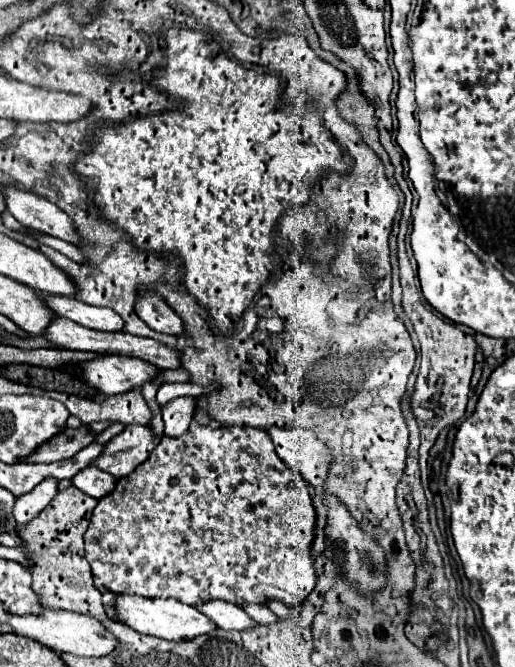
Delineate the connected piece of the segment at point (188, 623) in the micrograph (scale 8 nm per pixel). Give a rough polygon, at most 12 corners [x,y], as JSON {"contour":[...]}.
{"contour":[[113,594],[119,622],[141,634],[187,640],[217,628],[169,598]]}

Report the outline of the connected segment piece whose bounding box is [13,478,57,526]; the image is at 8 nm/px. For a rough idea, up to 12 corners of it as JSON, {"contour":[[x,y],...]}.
{"contour":[[45,478],[15,498],[17,526],[31,522],[57,494],[57,480]]}

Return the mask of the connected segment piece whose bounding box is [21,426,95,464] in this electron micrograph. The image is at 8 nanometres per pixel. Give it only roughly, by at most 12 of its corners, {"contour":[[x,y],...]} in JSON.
{"contour":[[85,426],[65,428],[21,462],[71,458],[95,440]]}

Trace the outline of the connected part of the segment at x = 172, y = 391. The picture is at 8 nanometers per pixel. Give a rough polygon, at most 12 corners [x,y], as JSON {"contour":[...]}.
{"contour":[[163,384],[159,406],[179,396],[203,396],[209,388],[195,384]]}

